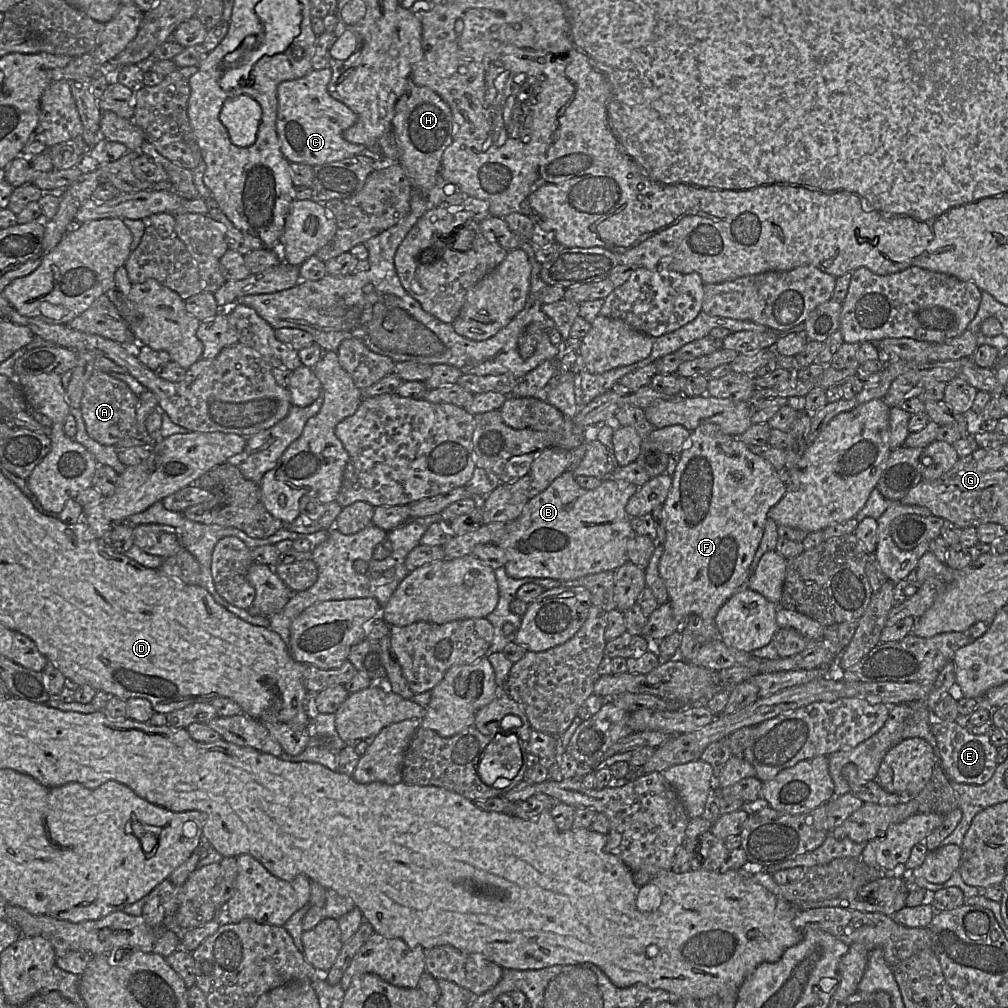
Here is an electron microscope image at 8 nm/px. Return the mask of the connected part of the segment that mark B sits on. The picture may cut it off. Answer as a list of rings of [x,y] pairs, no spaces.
[[[600,425],[589,426],[584,430],[584,442],[572,450],[569,469],[557,477],[545,490],[534,492],[520,516],[507,522],[502,540],[497,544],[507,556],[504,565],[508,576],[521,578],[551,578],[556,580],[574,580],[590,574],[615,571],[628,561],[626,544],[633,528],[631,517],[626,511],[629,499],[636,493],[638,486],[624,480],[606,479],[595,489],[582,488],[574,475],[574,470],[582,461],[586,444],[596,439]]]

